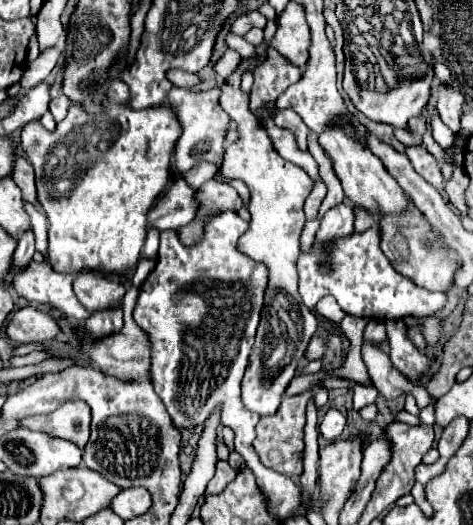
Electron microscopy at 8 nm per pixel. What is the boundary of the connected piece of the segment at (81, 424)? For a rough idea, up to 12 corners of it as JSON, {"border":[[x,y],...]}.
{"border":[[69,400],[51,414],[23,418],[19,426],[85,448],[91,408]]}

